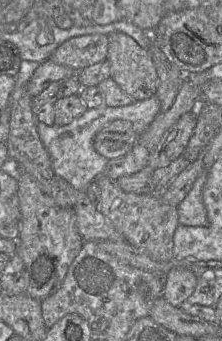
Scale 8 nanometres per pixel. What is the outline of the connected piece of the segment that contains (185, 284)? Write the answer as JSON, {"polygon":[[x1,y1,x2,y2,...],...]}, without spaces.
{"polygon":[[184,267,172,268,163,278,163,298,179,307,194,292,198,277]]}

